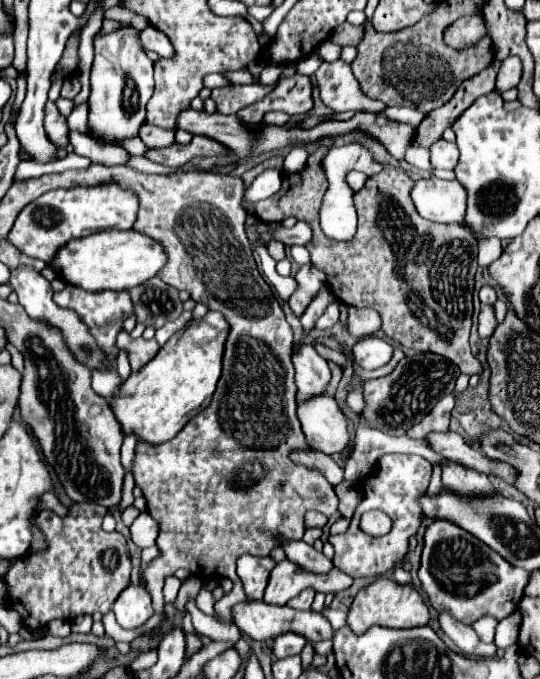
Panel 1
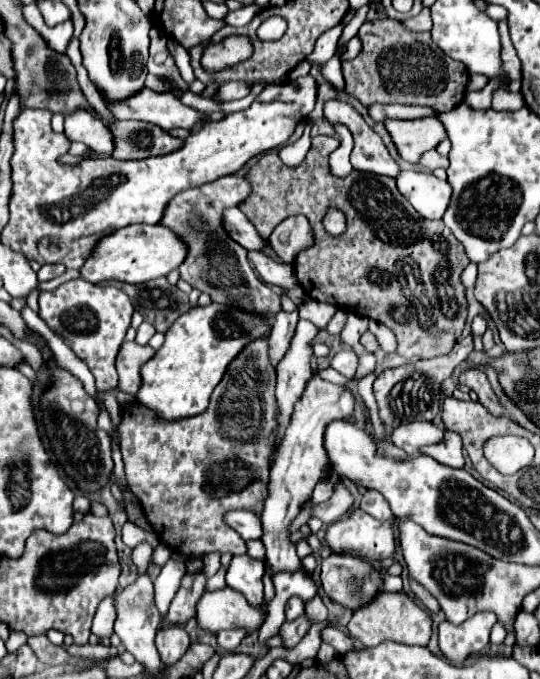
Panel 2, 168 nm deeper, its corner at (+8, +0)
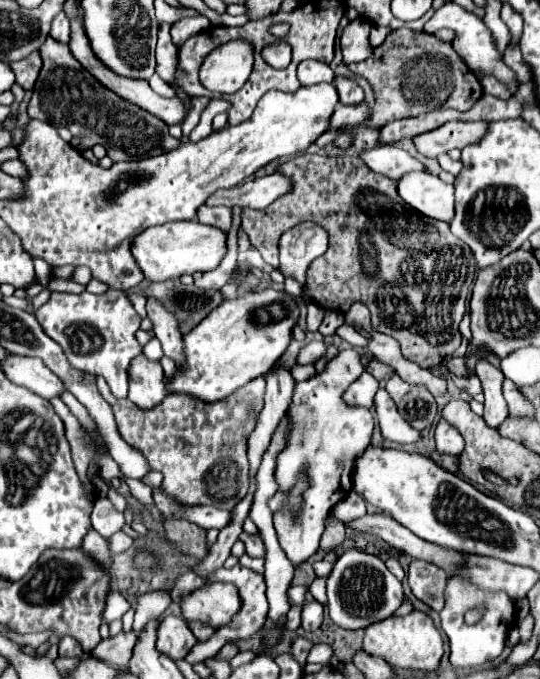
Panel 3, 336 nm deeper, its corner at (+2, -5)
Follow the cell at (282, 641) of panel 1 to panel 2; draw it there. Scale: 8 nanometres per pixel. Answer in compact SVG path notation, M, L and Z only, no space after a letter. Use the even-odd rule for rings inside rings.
M301 616L299 620L293 620L293 622L285 622L281 626L281 640L283 640L283 646L285 648L295 648L297 642L307 634L311 622L307 620L307 616Z

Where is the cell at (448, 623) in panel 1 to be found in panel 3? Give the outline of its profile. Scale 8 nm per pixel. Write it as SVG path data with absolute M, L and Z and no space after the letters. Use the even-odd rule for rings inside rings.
M415 559L409 565L407 583L411 587L411 593L435 611L443 609L445 581L447 581L447 573L441 571L437 565L425 563L421 559Z

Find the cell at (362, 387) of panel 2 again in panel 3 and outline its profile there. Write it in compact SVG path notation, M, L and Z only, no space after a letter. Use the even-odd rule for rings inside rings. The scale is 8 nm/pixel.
M441 419L435 427L435 441L437 441L437 449L447 455L459 455L465 447L461 433L445 419Z

